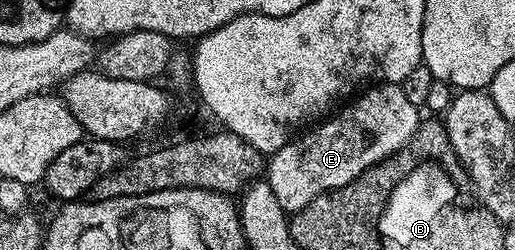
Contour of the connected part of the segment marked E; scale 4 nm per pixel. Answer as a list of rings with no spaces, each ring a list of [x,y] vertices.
[[[401,85],[366,87],[336,114],[301,134],[306,136],[298,135],[268,157],[267,179],[271,191],[279,198],[279,206],[283,206],[285,213],[299,212],[319,198],[319,194],[362,179],[370,168],[398,152],[415,134],[418,123],[419,109],[403,94]]]

